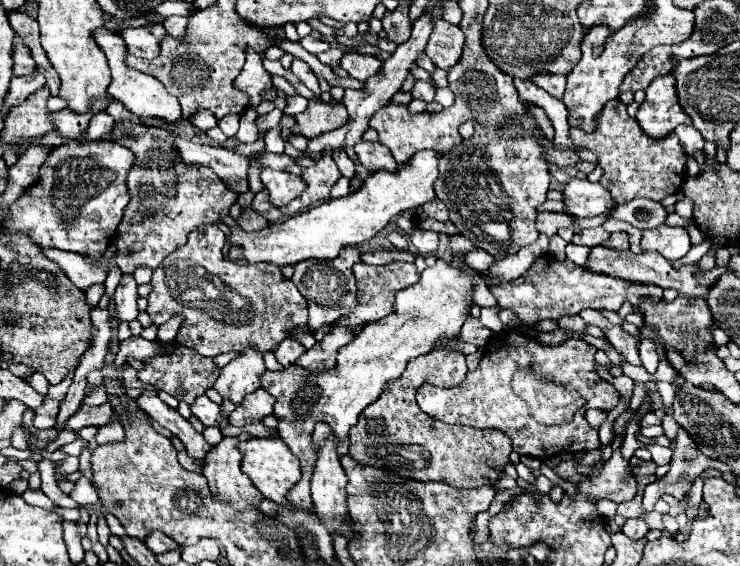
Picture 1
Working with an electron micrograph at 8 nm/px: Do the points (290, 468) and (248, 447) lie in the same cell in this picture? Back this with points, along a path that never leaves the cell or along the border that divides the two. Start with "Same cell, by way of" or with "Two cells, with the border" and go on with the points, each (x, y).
Same cell, by way of (257, 447)

